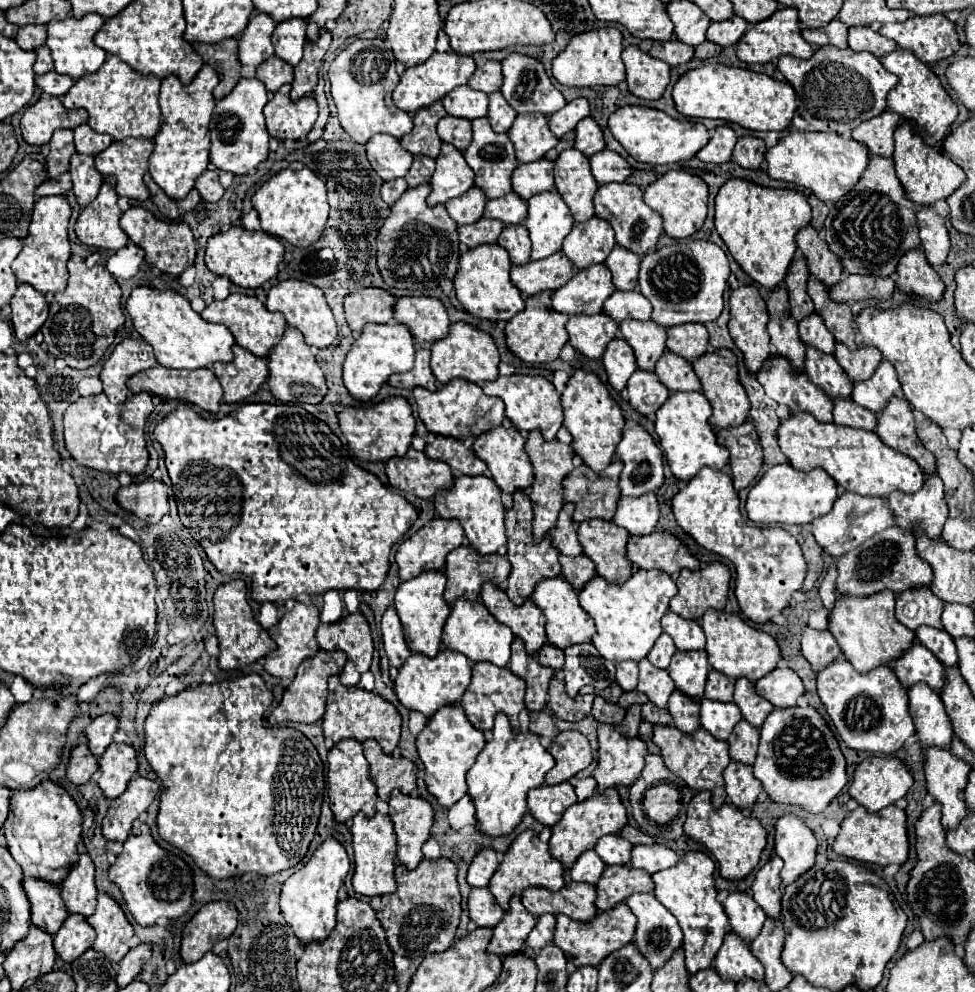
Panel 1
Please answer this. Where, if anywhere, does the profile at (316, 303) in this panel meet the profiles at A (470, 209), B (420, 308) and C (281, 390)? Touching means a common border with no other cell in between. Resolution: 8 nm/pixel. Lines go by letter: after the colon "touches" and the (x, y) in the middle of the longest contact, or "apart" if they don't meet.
A: apart
B: apart
C: touches (302, 335)

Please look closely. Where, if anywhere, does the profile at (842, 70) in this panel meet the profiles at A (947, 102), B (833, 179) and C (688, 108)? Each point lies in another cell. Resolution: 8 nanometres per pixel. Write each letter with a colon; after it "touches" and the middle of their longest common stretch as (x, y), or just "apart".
A: touches (894, 75)
B: touches (828, 131)
C: touches (795, 94)

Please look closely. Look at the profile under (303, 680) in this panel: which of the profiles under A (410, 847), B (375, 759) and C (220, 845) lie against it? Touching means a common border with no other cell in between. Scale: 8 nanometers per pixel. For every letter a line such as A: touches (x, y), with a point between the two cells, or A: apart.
A: apart
B: apart
C: touches (266, 720)

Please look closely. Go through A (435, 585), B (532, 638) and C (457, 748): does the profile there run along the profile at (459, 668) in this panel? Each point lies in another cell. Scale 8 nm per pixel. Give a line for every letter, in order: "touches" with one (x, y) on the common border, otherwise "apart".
A: touches (427, 655)
B: apart
C: touches (441, 708)

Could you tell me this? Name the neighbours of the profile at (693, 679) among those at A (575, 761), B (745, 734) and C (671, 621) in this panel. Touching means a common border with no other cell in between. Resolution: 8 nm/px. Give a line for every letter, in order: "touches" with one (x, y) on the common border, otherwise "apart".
A: apart
B: apart
C: touches (689, 649)

